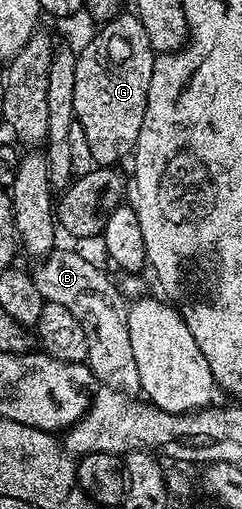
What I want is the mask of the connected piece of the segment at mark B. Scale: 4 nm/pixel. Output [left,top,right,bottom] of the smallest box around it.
[35,249,140,396]

